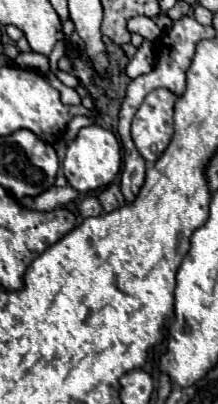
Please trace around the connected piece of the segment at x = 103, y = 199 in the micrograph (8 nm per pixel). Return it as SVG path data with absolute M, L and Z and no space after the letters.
M117 184L107 186L107 188L99 194L99 202L101 202L101 206L103 206L103 212L117 210L119 206L123 206L123 204L125 204L123 194L121 194L121 190L119 190L119 186L117 186Z

